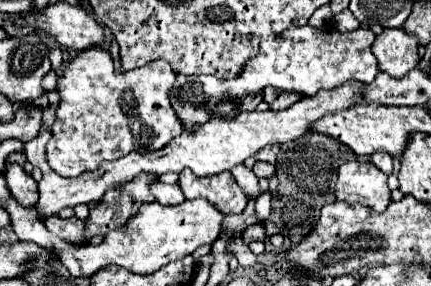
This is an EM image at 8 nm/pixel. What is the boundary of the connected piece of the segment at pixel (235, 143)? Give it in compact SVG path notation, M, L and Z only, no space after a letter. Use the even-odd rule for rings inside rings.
M349 81L341 87L315 93L313 97L301 97L295 105L283 111L251 111L251 113L239 113L237 117L213 117L205 125L197 127L193 133L183 131L179 137L169 141L165 149L157 149L153 153L129 153L117 161L107 161L97 171L81 173L77 177L61 177L59 173L53 173L45 159L45 145L51 139L51 132L41 128L39 135L25 143L25 155L33 167L39 167L43 171L43 177L39 181L39 201L37 211L41 217L57 215L63 207L75 207L79 203L93 203L101 201L101 197L109 189L121 189L125 183L133 181L141 173L149 173L155 177L161 177L165 173L181 173L185 167L189 167L197 177L209 177L219 175L223 171L231 171L235 165L241 165L247 157L261 151L265 145L281 145L291 143L305 133L311 131L311 125L319 121L321 117L329 113L343 111L355 103L361 103L361 83Z

